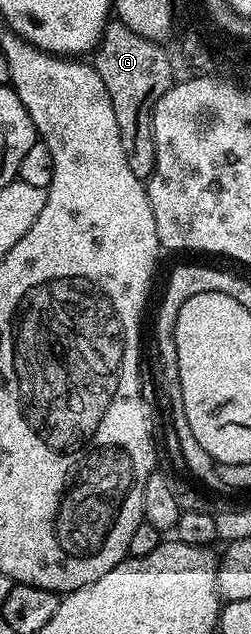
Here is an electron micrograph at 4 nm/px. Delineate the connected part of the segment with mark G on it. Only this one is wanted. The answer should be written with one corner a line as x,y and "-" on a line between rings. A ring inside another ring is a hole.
111,20
93,51
95,71
105,84
105,92
109,92
113,116
117,116
117,128
121,132
121,148
125,152
125,160
129,160
129,168
133,168
137,177
144,180
151,177
155,167
151,113
157,100
165,96
167,81
173,75
167,68
172,59
163,49
160,43
133,32
125,23

